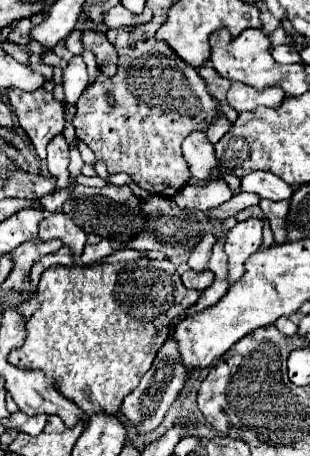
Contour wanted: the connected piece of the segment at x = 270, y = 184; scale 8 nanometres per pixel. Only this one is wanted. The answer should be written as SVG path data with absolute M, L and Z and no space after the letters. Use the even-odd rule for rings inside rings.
M256 170L240 180L242 192L254 192L260 198L268 200L288 200L292 196L292 186L288 186L284 180L280 180L276 174L268 170Z

